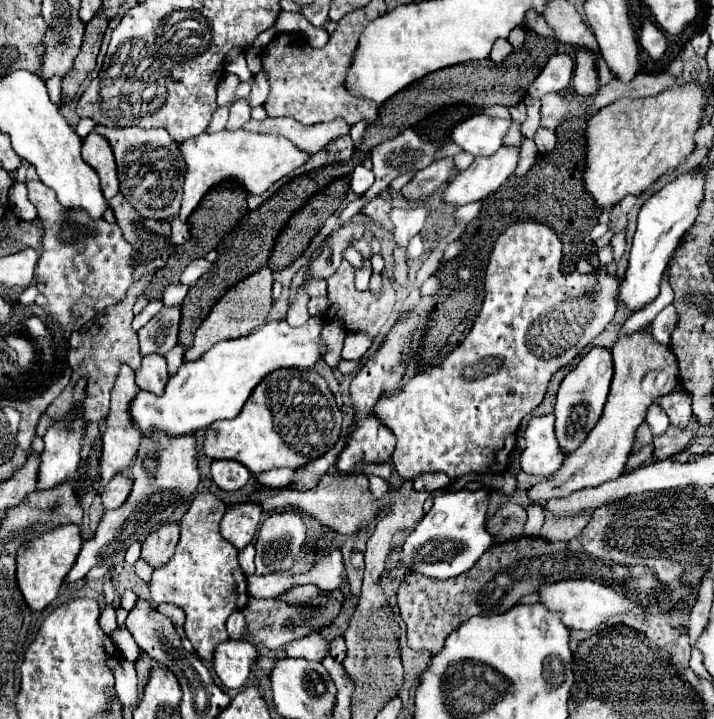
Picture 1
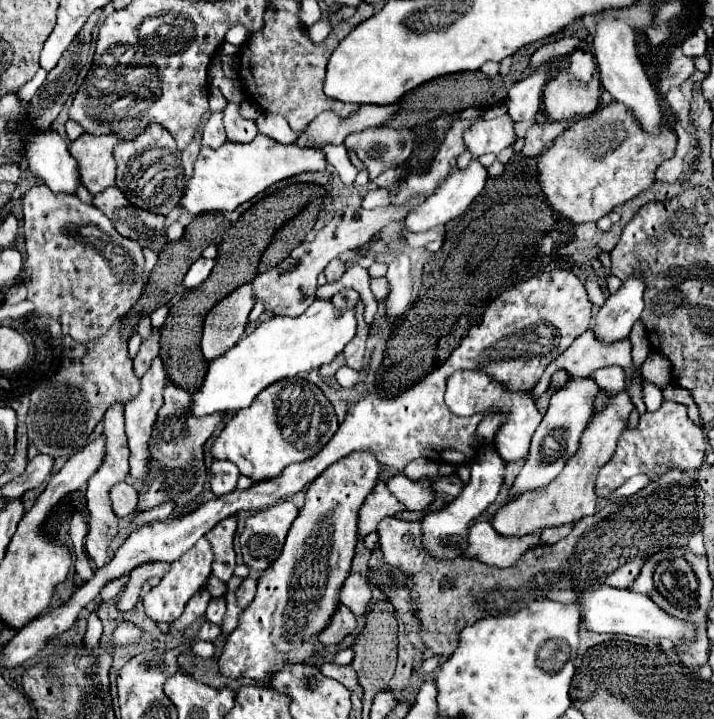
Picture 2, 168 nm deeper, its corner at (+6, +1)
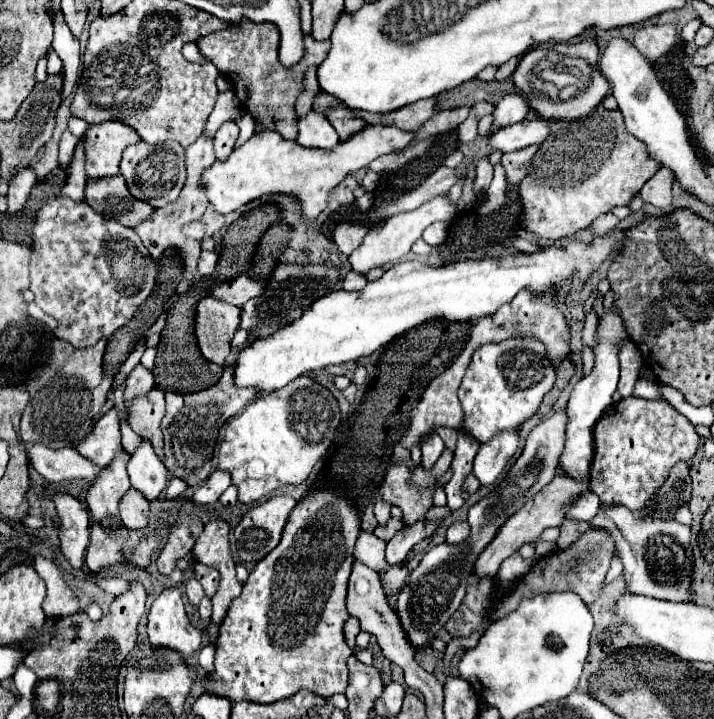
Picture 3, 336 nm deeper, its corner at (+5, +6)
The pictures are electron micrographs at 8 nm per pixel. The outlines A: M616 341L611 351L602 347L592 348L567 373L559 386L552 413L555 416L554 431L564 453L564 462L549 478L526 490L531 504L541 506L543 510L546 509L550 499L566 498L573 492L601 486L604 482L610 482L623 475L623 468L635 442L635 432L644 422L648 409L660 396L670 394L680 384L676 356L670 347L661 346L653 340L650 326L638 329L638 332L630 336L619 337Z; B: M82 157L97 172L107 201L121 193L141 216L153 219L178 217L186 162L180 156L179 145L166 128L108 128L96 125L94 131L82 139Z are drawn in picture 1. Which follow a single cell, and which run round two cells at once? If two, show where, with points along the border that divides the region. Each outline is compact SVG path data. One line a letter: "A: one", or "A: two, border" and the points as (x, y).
A: two, border (610, 351), (612, 377), (601, 415), (583, 442), (564, 457)
B: two, border (94, 131), (100, 133), (108, 141), (112, 149), (117, 168), (119, 192)

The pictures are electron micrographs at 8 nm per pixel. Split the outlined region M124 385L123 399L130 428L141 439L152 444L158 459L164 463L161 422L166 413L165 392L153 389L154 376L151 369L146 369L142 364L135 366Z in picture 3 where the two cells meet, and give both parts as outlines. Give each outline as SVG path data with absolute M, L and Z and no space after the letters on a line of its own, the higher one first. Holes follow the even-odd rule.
M137 364L128 379L125 379L123 391L124 404L126 404L126 419L129 419L130 405L139 397L144 397L149 390L153 390L154 376L151 369L146 369L142 364Z
M158 389L149 390L144 397L139 397L130 405L129 424L141 439L149 441L164 463L164 438L161 422L165 416L165 392Z

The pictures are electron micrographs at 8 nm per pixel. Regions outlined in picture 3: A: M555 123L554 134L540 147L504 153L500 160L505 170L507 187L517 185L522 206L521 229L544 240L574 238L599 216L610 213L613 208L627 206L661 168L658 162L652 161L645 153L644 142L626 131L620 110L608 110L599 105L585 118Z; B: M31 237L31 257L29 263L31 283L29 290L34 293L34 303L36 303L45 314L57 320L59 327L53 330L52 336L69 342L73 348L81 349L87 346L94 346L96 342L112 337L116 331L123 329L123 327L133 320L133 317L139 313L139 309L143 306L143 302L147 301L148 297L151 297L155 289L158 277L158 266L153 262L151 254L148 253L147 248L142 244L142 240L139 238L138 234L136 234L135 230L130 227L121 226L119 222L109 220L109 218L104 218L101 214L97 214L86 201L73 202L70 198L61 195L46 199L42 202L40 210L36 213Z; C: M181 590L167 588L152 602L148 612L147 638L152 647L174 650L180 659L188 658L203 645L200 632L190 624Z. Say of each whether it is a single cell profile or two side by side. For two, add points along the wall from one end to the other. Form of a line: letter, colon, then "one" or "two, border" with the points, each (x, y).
A: two, border (539, 147), (531, 158), (525, 175), (517, 184)
B: one
C: one

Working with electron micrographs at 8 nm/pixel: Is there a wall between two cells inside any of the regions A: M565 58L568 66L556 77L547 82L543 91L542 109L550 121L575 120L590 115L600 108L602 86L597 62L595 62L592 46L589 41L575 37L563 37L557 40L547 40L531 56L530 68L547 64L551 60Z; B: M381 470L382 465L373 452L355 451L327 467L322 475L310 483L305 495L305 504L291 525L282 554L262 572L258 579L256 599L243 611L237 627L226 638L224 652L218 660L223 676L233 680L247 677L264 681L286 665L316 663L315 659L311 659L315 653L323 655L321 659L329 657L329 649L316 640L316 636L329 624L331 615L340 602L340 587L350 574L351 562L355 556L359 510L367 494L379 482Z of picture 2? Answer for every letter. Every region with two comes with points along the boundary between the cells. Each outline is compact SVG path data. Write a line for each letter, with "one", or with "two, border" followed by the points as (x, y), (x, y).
A: one
B: one

